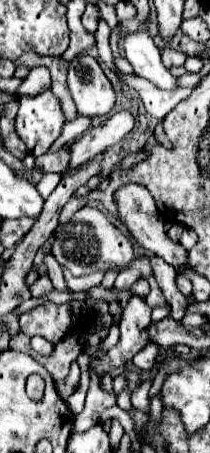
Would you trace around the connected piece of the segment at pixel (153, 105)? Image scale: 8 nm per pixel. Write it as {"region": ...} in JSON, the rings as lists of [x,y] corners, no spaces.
{"region":[[[123,76],[127,86],[133,86],[135,90],[139,90],[141,100],[145,110],[153,116],[153,118],[163,118],[173,106],[177,106],[181,100],[185,100],[193,88],[179,88],[179,90],[161,90],[157,86],[153,86],[149,80],[143,80],[139,76]]]}

